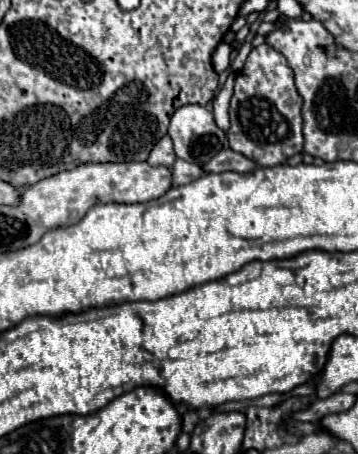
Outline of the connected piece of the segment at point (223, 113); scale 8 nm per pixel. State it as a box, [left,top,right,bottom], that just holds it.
[213,72,235,132]

